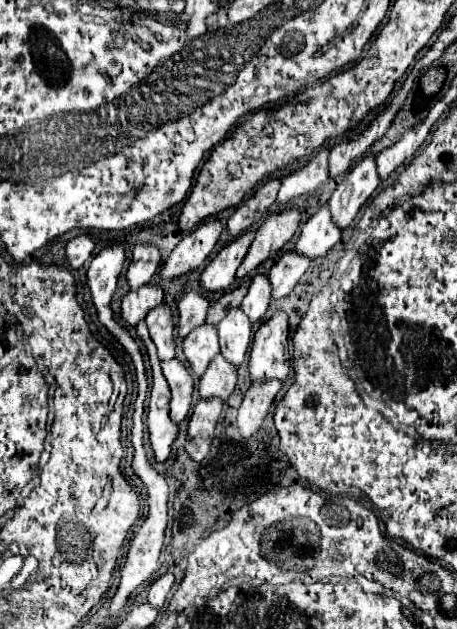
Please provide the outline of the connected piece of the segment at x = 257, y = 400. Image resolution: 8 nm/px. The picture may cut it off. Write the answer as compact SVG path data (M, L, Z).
M271 380L271 384L257 384L257 386L251 386L245 396L243 396L243 402L239 406L239 416L237 416L237 426L239 426L239 432L243 438L251 438L255 436L261 426L263 426L263 420L279 392L281 384L275 380Z

